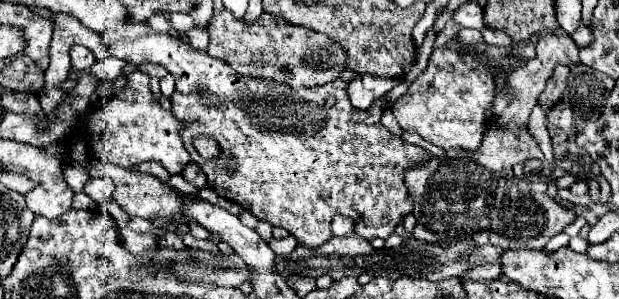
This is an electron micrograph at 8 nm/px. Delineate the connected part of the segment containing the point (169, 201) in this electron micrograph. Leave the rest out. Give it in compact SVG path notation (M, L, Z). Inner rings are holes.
M92 161L88 165L92 177L98 175L108 175L114 179L116 183L116 191L114 191L114 201L132 217L144 217L144 219L170 219L172 215L180 213L180 195L182 191L164 183L162 179L150 175L150 173L142 173L142 171L128 171L110 163L102 163L102 161Z

